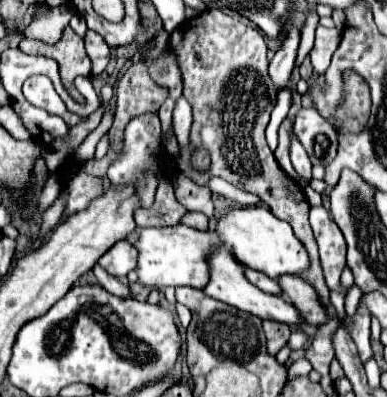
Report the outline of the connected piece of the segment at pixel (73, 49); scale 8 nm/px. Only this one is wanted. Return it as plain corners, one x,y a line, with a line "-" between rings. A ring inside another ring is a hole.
65,27
61,39
53,45
40,40
24,38
19,49
28,55
42,55
51,57
59,63
59,75
67,89
71,89
77,75
91,73
91,59
85,53
83,37
79,37
71,27

